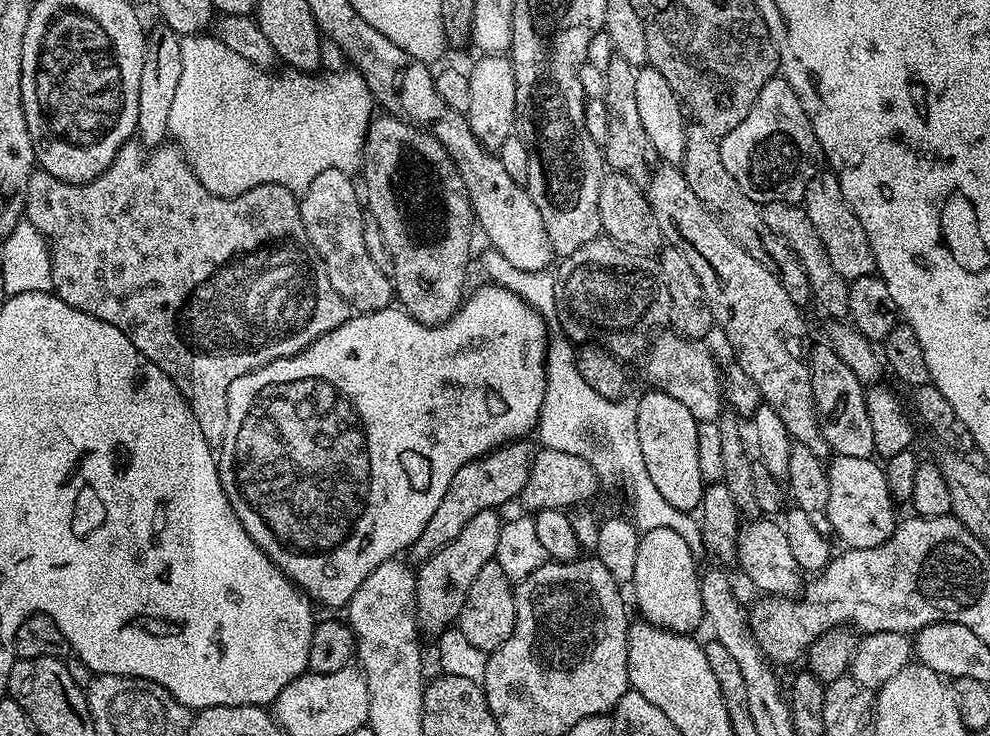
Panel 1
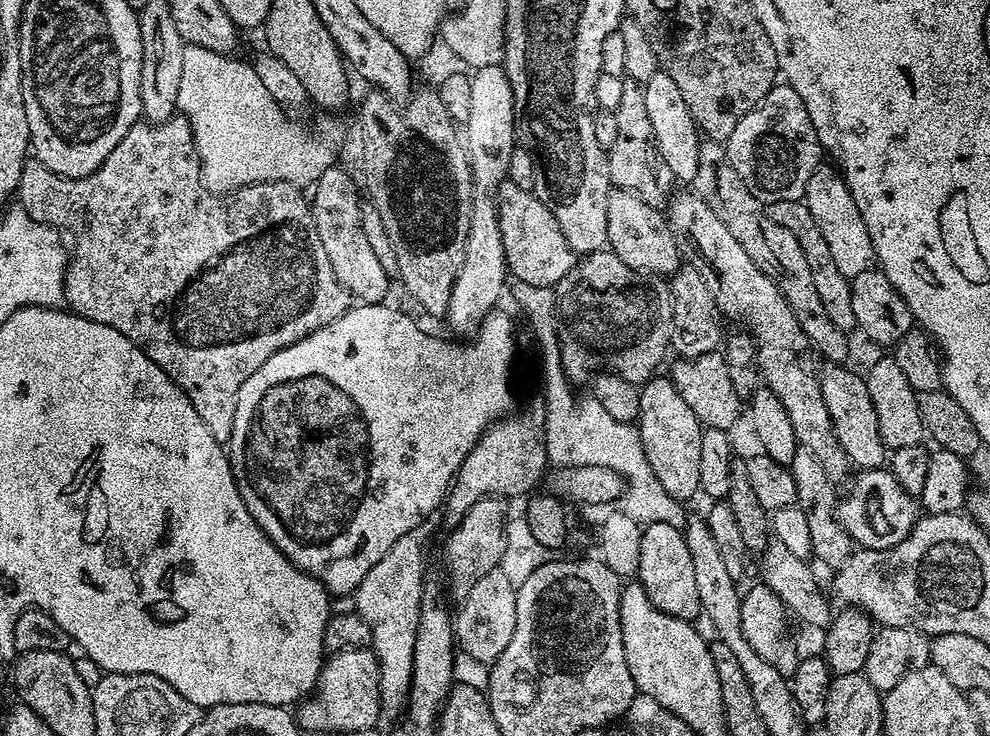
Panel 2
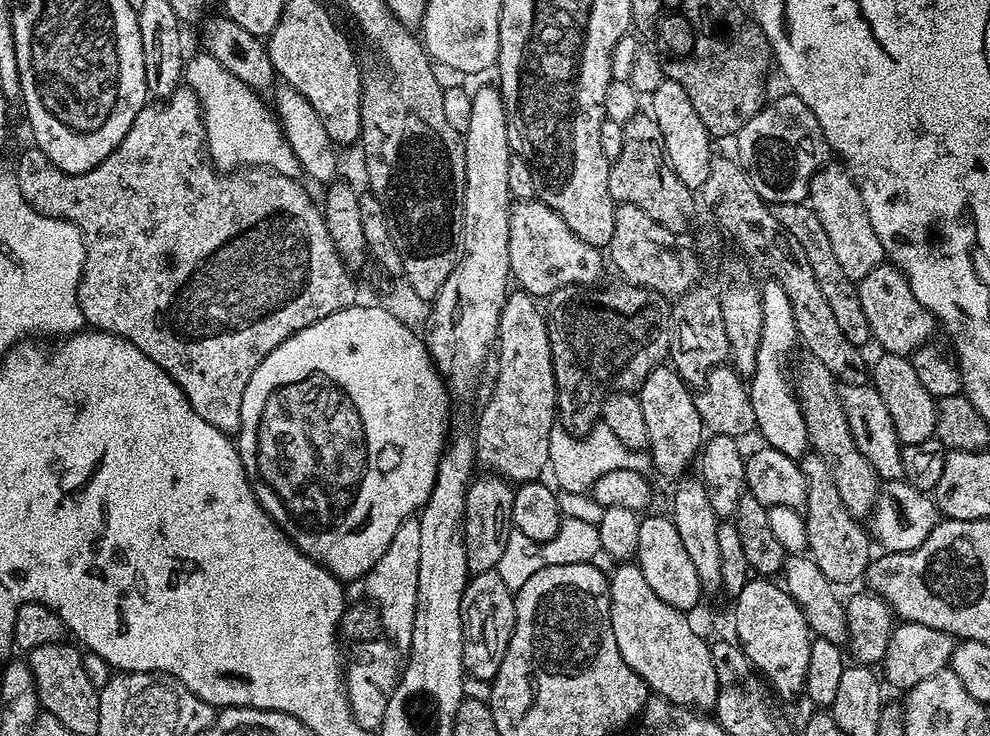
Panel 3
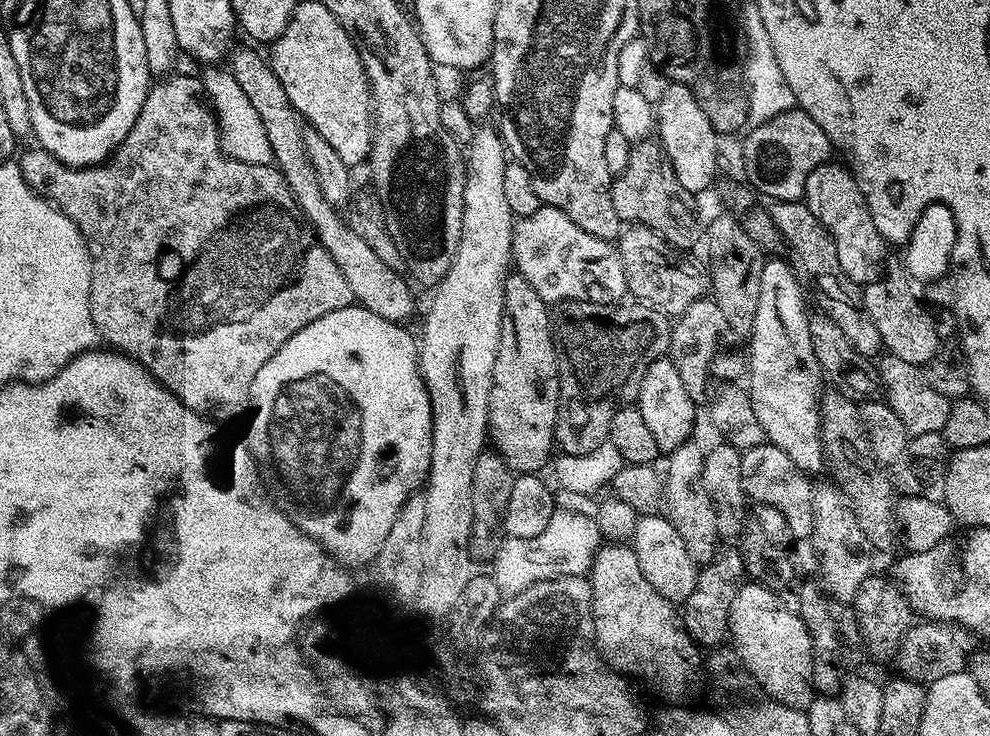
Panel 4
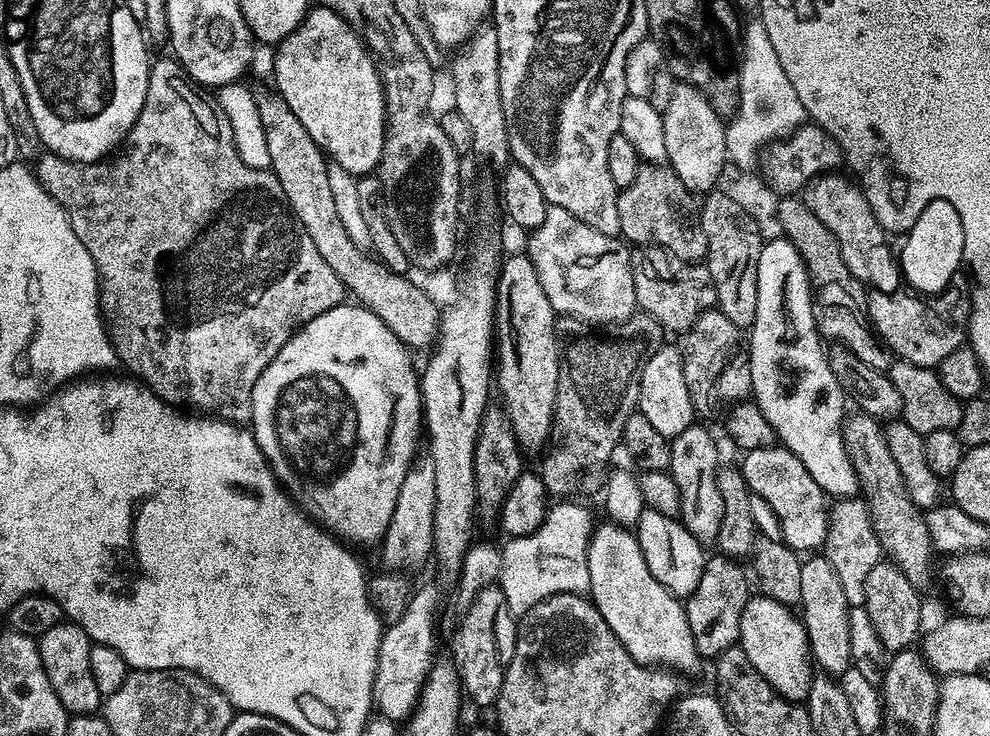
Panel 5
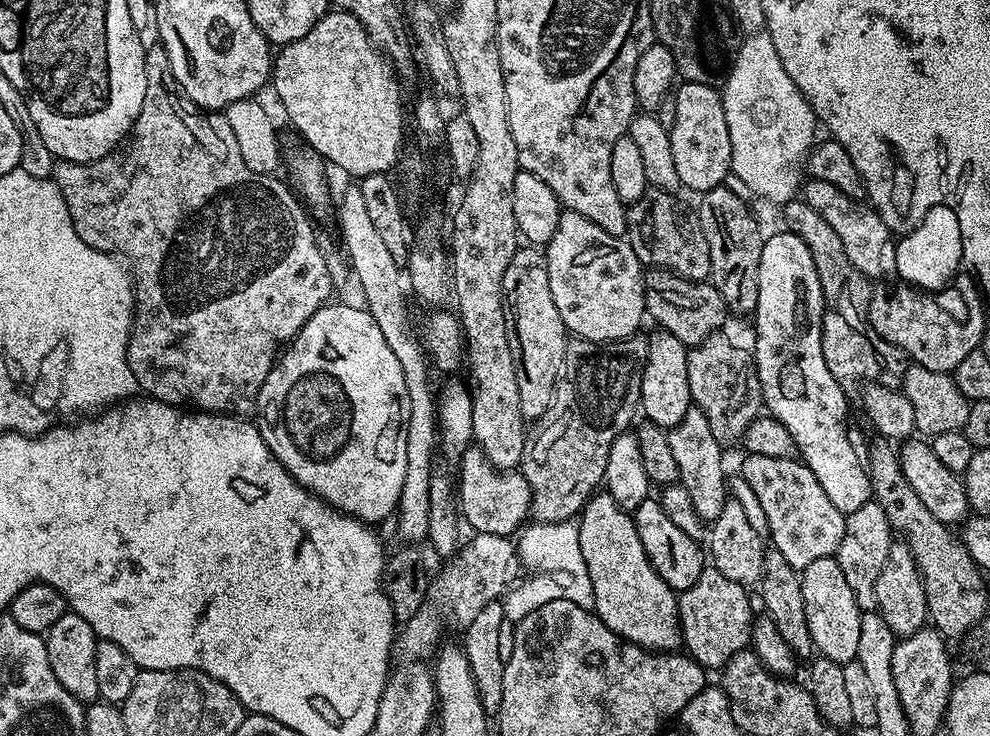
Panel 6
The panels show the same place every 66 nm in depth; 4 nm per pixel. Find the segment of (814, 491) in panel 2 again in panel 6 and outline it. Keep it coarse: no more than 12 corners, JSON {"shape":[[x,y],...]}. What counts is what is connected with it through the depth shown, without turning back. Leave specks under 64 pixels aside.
{"shape":[[880,504],[845,519],[835,557],[861,613],[877,611],[894,529]]}

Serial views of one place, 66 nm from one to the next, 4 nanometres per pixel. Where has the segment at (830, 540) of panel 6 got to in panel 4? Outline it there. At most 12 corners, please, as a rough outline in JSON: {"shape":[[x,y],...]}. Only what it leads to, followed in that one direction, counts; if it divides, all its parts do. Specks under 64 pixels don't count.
{"shape":[[778,446],[741,451],[749,501],[774,506],[793,537],[814,526],[814,480]]}

